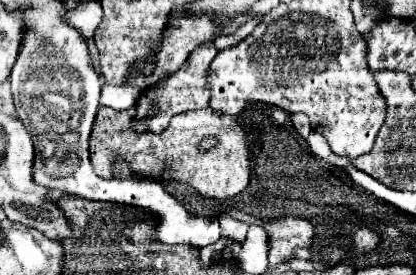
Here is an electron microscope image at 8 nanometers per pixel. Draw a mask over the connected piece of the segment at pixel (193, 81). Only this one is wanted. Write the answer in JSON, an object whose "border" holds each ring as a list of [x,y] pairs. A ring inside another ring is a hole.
{"border":[[[213,41],[209,43],[203,43],[199,45],[191,55],[189,59],[183,63],[183,67],[169,75],[169,79],[161,85],[155,85],[155,87],[149,87],[145,89],[137,103],[135,103],[135,119],[139,123],[145,123],[149,131],[157,133],[157,131],[163,131],[167,127],[167,121],[177,115],[177,113],[183,113],[183,111],[191,111],[191,109],[205,109],[209,107],[209,101],[211,101],[211,89],[209,89],[209,83],[207,83],[207,73],[209,73],[209,65],[211,61],[215,59],[217,55],[217,47]]]}

